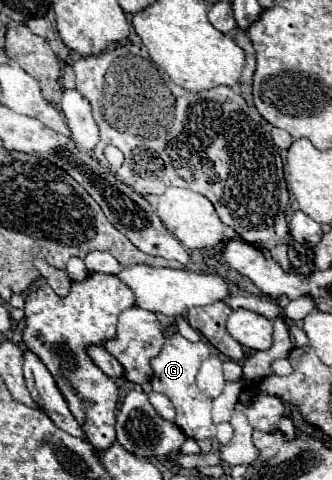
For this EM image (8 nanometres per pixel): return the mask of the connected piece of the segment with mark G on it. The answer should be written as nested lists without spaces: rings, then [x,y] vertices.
[[[173,333],[163,351],[151,361],[153,367],[153,391],[159,391],[163,395],[167,395],[175,409],[177,409],[177,419],[175,425],[179,429],[183,429],[183,433],[195,441],[199,439],[213,439],[215,437],[215,423],[211,421],[211,399],[199,391],[197,383],[195,383],[195,375],[201,367],[201,363],[209,357],[209,343],[207,341],[197,341],[191,343],[187,341],[183,335]]]

